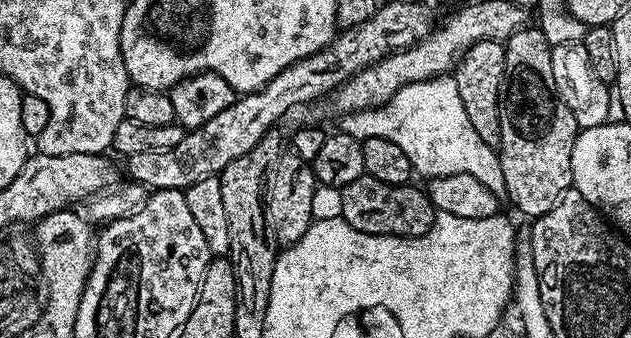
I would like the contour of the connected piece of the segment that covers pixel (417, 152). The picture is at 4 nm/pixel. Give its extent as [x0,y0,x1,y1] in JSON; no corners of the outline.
[341,75,505,197]

